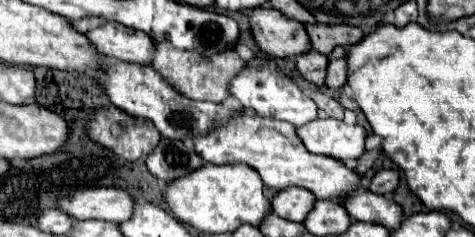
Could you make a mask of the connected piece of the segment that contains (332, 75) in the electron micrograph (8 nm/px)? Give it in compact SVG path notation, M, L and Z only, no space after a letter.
M336 46L332 54L328 56L328 68L326 68L326 86L340 88L346 84L346 48Z

